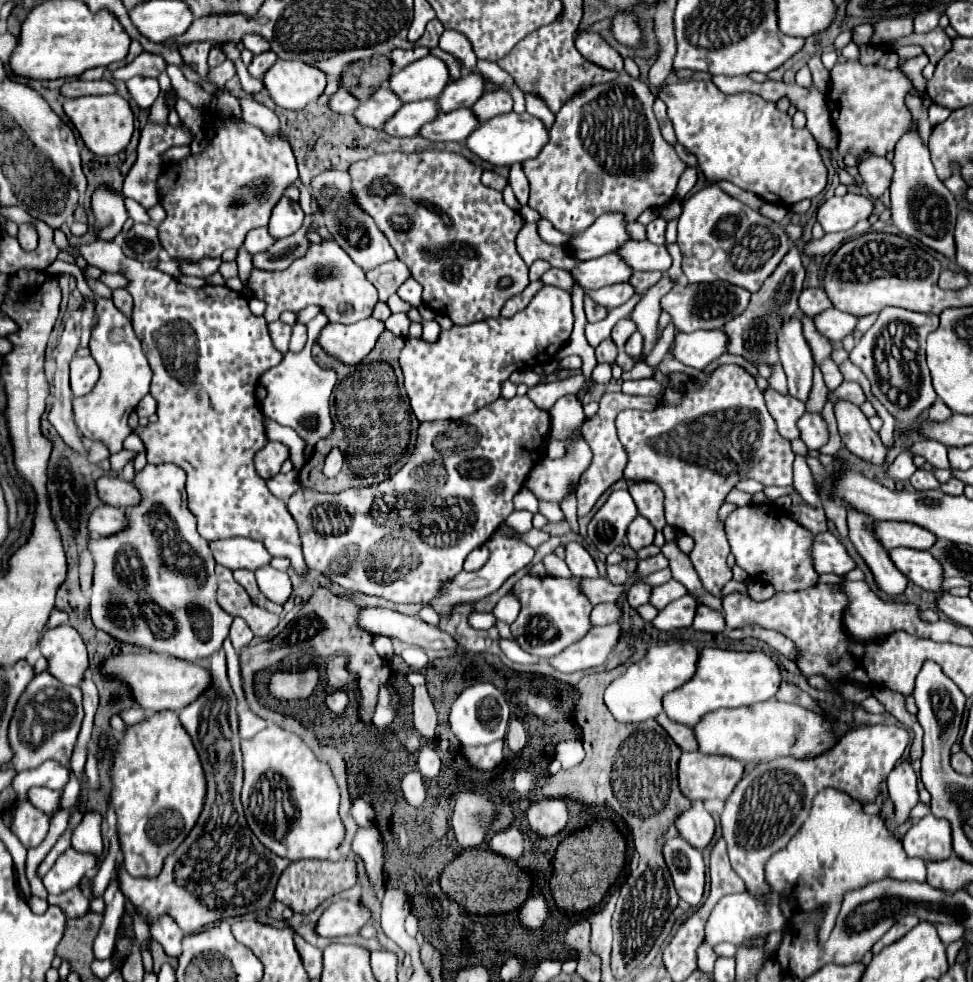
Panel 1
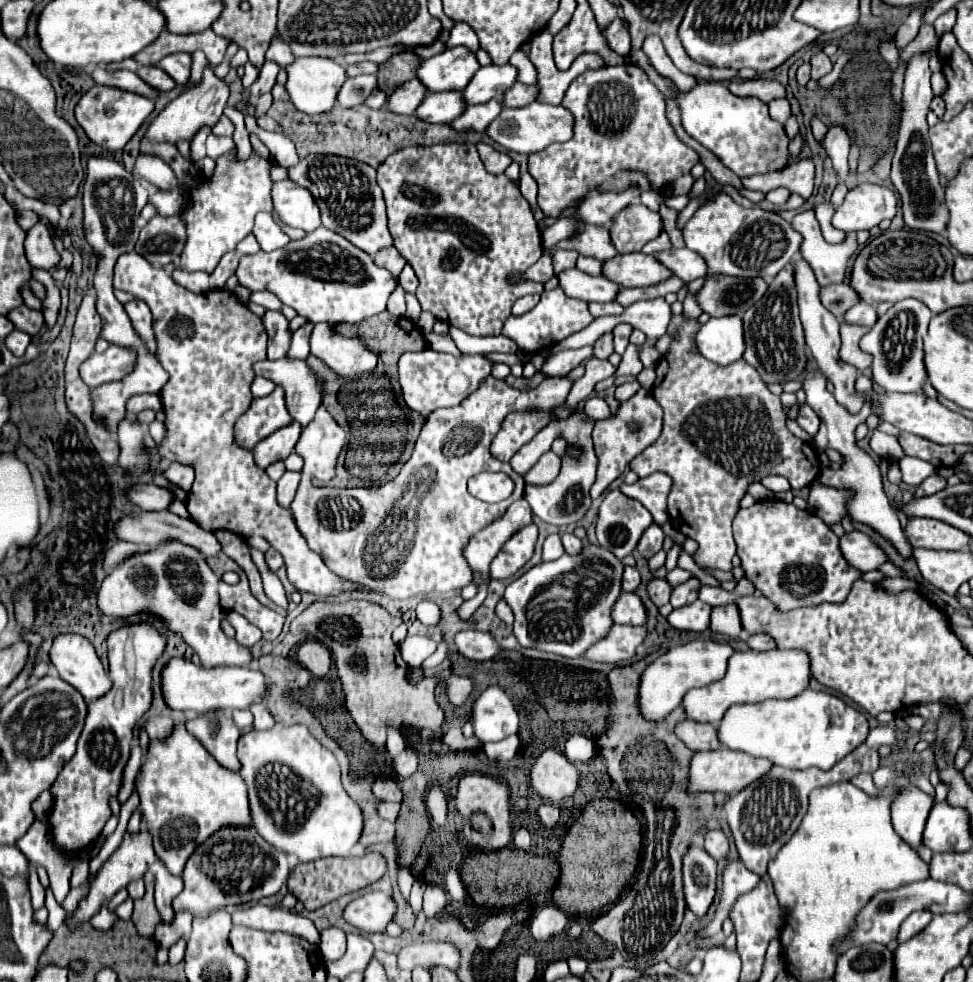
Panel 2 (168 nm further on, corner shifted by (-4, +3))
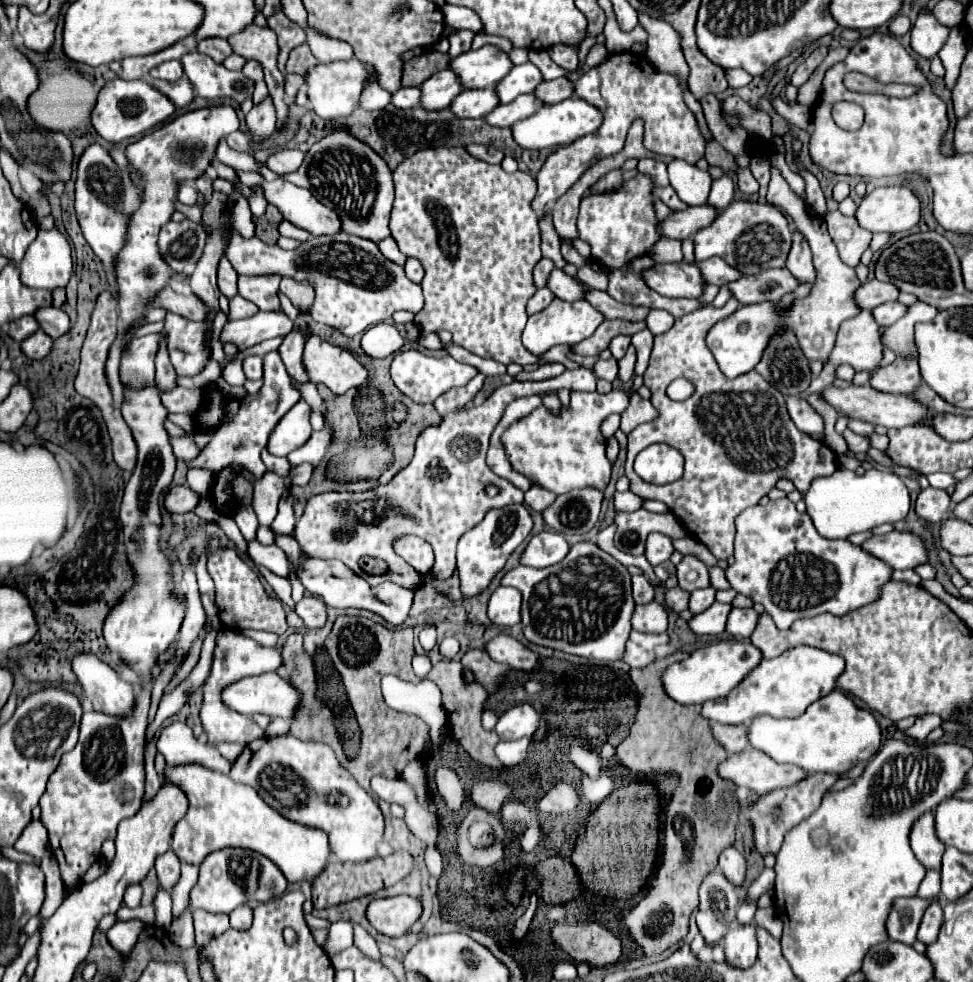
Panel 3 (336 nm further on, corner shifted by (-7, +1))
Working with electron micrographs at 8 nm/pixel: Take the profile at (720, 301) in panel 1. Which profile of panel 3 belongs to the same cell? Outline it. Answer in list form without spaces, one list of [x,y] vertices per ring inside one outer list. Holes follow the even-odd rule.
[[[787,268],[763,270],[755,276],[741,276],[739,280],[727,284],[731,296],[735,300],[739,300],[741,306],[775,302],[783,294],[793,292],[797,286],[799,286],[799,282]]]

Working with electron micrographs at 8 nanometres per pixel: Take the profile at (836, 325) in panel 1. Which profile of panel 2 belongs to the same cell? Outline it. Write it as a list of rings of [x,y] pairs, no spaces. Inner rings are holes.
[[[860,302],[860,304],[852,306],[852,310],[848,310],[848,314],[846,314],[844,318],[848,318],[848,322],[874,326],[874,324],[876,324],[876,320],[878,320],[878,312],[876,312],[876,306]]]

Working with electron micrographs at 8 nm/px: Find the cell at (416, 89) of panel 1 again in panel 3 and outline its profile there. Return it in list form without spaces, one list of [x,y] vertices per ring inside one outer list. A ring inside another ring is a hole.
[[[483,46],[479,50],[467,50],[451,60],[449,68],[459,76],[463,90],[471,88],[491,88],[495,86],[509,70],[509,56],[499,52],[495,46]]]

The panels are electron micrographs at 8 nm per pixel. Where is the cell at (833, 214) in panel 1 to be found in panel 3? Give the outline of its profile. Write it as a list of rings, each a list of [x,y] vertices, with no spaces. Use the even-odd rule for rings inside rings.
[[[881,186],[861,198],[855,218],[869,232],[903,232],[919,222],[919,200],[909,188]]]

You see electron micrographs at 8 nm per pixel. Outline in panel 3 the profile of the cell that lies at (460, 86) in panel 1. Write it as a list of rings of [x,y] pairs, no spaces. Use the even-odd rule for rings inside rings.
[[[525,62],[521,66],[513,66],[511,72],[495,84],[495,94],[499,96],[499,102],[511,102],[521,94],[529,94],[535,90],[535,86],[541,82],[541,72],[531,64]]]

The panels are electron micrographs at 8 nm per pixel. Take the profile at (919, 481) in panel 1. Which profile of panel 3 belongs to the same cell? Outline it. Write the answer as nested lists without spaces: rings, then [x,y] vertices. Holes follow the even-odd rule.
[[[929,486],[929,488],[921,490],[917,504],[915,504],[915,510],[917,510],[919,518],[923,518],[927,522],[939,522],[949,516],[951,498],[945,490]]]

